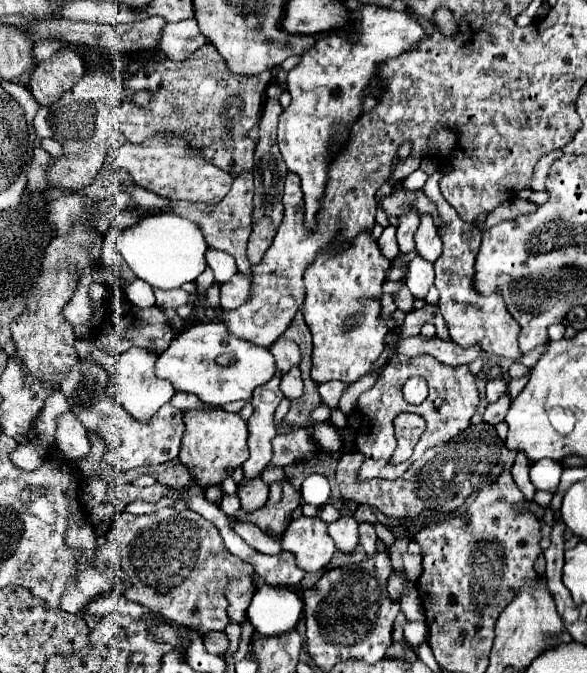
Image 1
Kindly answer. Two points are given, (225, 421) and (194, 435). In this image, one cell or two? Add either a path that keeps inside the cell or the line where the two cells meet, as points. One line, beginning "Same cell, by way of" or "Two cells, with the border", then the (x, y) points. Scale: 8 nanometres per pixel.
Same cell, by way of (212, 426)

